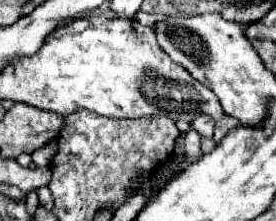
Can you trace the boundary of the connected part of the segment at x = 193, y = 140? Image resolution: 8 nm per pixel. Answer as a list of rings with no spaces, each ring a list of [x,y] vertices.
[[[193,127],[185,135],[185,157],[193,159],[193,163],[203,157],[203,153],[201,153],[201,137],[197,135],[197,131]]]

